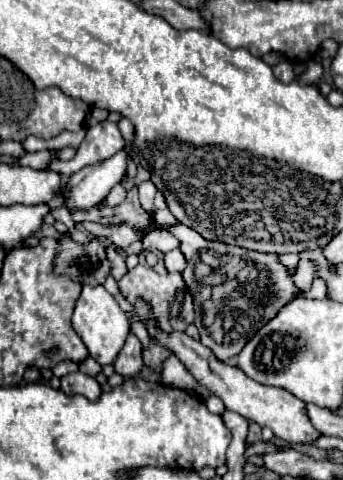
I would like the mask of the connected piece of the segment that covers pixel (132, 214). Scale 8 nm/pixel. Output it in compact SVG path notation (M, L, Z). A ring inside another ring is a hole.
M130 188L128 190L128 196L126 196L126 202L122 206L118 206L116 210L102 210L102 222L128 222L134 230L138 228L146 228L146 226L152 226L154 230L158 230L158 224L156 222L150 222L148 220L148 214L142 210L140 202L138 202L138 188Z

